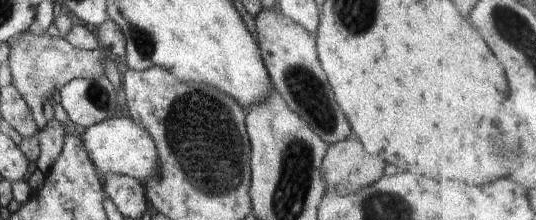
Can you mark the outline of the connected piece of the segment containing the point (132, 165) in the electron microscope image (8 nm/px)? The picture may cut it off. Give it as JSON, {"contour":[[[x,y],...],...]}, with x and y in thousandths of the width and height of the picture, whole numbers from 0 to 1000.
{"contour":[[[231,505],[160,582],[153,636],[168,736],[192,800],[222,791],[252,809],[265,832],[295,814],[291,659],[269,577],[254,564]]]}

